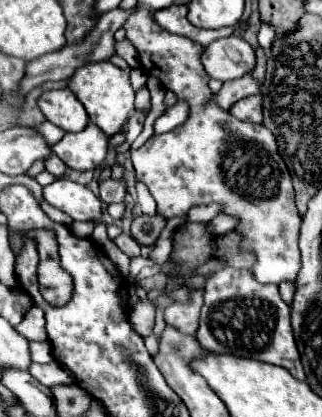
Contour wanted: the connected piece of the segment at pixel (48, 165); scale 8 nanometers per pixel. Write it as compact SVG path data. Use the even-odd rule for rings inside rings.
M55 155L51 157L51 159L47 159L45 161L45 171L47 173L51 173L51 175L55 175L55 177L59 177L59 175L63 175L63 171L65 171L67 167L65 167L65 163L61 163L61 159L57 159Z

